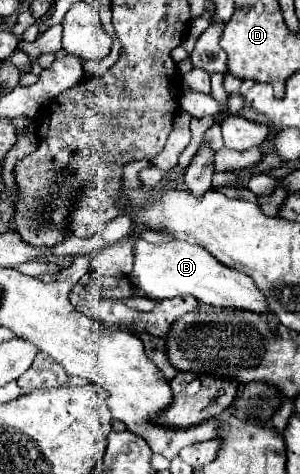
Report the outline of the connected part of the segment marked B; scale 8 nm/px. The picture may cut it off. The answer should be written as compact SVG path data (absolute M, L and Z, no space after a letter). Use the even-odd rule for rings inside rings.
M138 240L134 244L134 268L130 276L136 282L136 286L154 300L166 300L174 296L194 296L198 302L212 306L270 312L264 298L260 298L260 290L246 274L222 266L204 248L180 240L164 244L148 244L146 240Z

